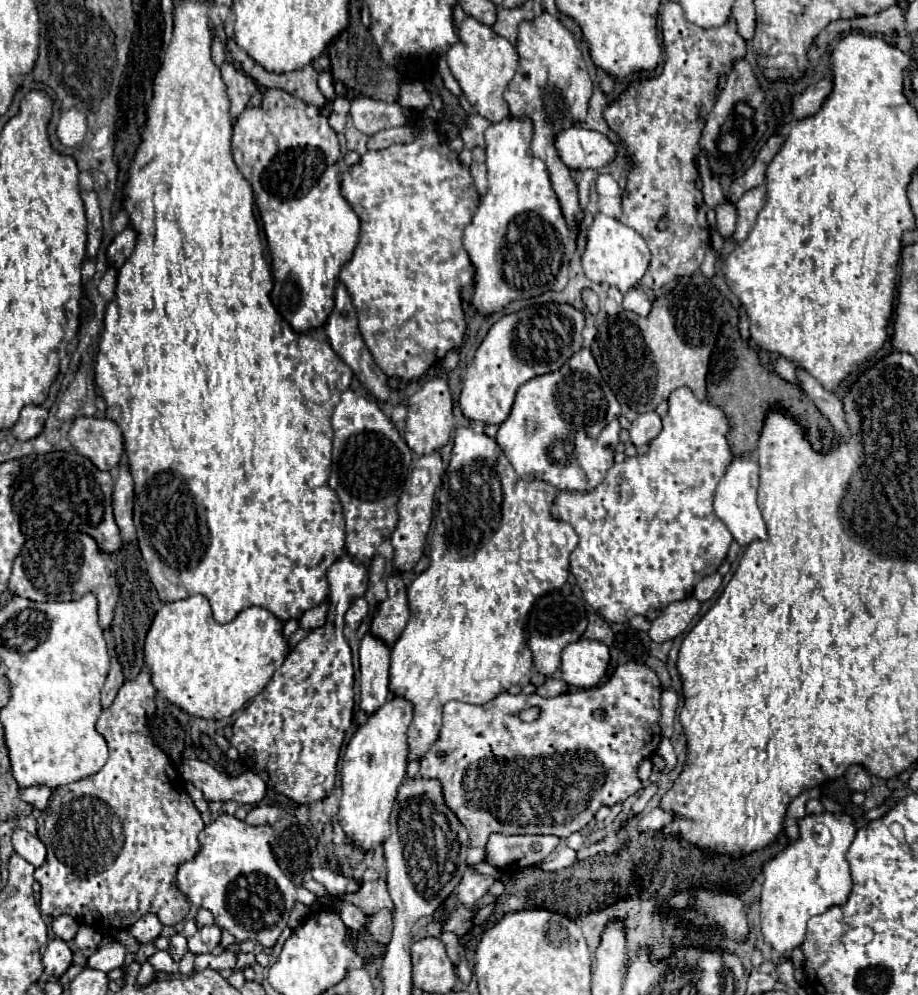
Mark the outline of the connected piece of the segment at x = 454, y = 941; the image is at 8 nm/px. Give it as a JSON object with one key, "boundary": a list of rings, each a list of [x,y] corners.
{"boundary":[[[443,932],[443,934],[441,934],[441,940],[447,944],[447,954],[449,954],[449,958],[457,964],[457,962],[459,962],[459,938],[457,938],[455,934],[451,934],[451,932]]]}

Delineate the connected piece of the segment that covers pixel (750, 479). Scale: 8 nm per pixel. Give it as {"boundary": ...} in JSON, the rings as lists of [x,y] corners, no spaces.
{"boundary":[[[733,456],[729,462],[725,476],[721,478],[717,492],[715,492],[715,514],[723,524],[729,528],[733,538],[739,542],[739,546],[747,546],[753,540],[765,540],[767,530],[761,516],[761,510],[757,506],[757,488],[759,488],[759,464],[753,456]]]}

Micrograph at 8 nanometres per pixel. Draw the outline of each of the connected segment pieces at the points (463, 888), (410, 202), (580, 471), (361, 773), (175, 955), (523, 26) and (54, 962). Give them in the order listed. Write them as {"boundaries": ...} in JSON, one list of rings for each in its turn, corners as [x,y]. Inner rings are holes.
{"boundaries":[[[[471,870],[465,872],[461,884],[457,886],[457,898],[463,906],[473,906],[481,896],[487,894],[487,890],[495,884],[493,876],[485,874],[471,874]]],[[[421,116],[415,120],[415,126],[417,126],[417,136],[413,142],[409,144],[393,144],[385,150],[377,150],[377,152],[365,152],[361,156],[361,160],[353,166],[349,166],[343,174],[341,174],[341,194],[345,196],[345,200],[353,206],[355,214],[359,216],[361,220],[361,236],[359,236],[359,242],[355,246],[355,252],[351,256],[351,260],[343,266],[341,270],[341,282],[347,286],[351,298],[353,298],[353,304],[357,308],[357,316],[359,316],[359,332],[365,340],[365,346],[369,348],[375,364],[387,374],[387,376],[393,376],[393,378],[401,378],[401,380],[413,380],[413,378],[419,378],[429,366],[433,366],[435,362],[439,362],[449,350],[457,350],[461,344],[463,344],[463,336],[465,336],[465,330],[467,330],[467,322],[465,322],[465,312],[463,312],[463,302],[461,302],[461,290],[467,288],[471,290],[473,284],[475,284],[475,270],[473,270],[473,264],[469,260],[469,254],[467,250],[463,248],[463,242],[461,242],[461,236],[463,236],[463,228],[465,224],[469,224],[469,220],[473,218],[473,212],[477,210],[477,204],[479,204],[479,192],[475,190],[475,182],[471,178],[471,172],[467,166],[463,166],[459,162],[459,156],[447,146],[447,142],[441,138],[439,130],[437,130],[437,124],[427,118],[427,116]]],[[[583,348],[581,352],[573,354],[571,360],[561,366],[557,372],[551,372],[551,374],[543,374],[543,376],[537,376],[537,378],[531,378],[529,382],[525,382],[519,390],[517,390],[517,396],[515,396],[515,404],[513,404],[513,410],[509,414],[509,418],[499,426],[497,430],[497,444],[501,446],[501,450],[505,452],[507,460],[513,464],[515,472],[525,478],[525,480],[545,480],[549,484],[553,484],[557,490],[583,490],[583,492],[589,492],[593,490],[597,484],[601,484],[601,480],[605,478],[605,472],[613,466],[613,456],[615,456],[615,446],[619,444],[619,426],[617,426],[617,420],[621,416],[621,406],[615,398],[615,394],[611,392],[611,388],[605,384],[605,380],[601,378],[601,372],[597,368],[597,362],[593,360],[589,348]]],[[[391,694],[387,702],[377,708],[365,724],[357,728],[343,754],[341,770],[341,810],[339,822],[345,834],[365,852],[373,850],[389,838],[389,814],[397,796],[399,784],[407,772],[407,728],[413,720],[413,704],[407,698]]],[[[181,934],[171,936],[171,946],[169,946],[167,952],[171,954],[171,958],[173,958],[175,962],[179,962],[179,960],[185,956],[185,952],[187,952],[187,940],[185,940]]],[[[543,12],[541,16],[519,24],[517,54],[519,70],[505,90],[505,100],[513,116],[527,116],[533,120],[535,134],[531,150],[537,158],[541,158],[547,164],[553,190],[563,208],[563,216],[567,224],[571,224],[573,216],[579,212],[577,186],[569,176],[569,168],[559,160],[559,154],[555,150],[555,136],[561,130],[579,124],[587,116],[593,82],[589,78],[583,54],[579,50],[579,38],[549,12]]],[[[55,938],[47,944],[43,954],[43,966],[47,974],[61,976],[71,966],[71,948],[65,940]]]]}

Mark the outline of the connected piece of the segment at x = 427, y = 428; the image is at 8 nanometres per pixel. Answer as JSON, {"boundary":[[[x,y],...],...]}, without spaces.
{"boundary":[[[443,378],[429,380],[419,392],[415,392],[407,400],[407,420],[405,422],[407,422],[405,442],[409,444],[411,452],[415,452],[417,456],[423,456],[423,454],[429,454],[429,452],[435,452],[435,450],[443,448],[449,442],[451,430],[455,428],[453,400],[451,400],[447,380],[443,380]]]}

